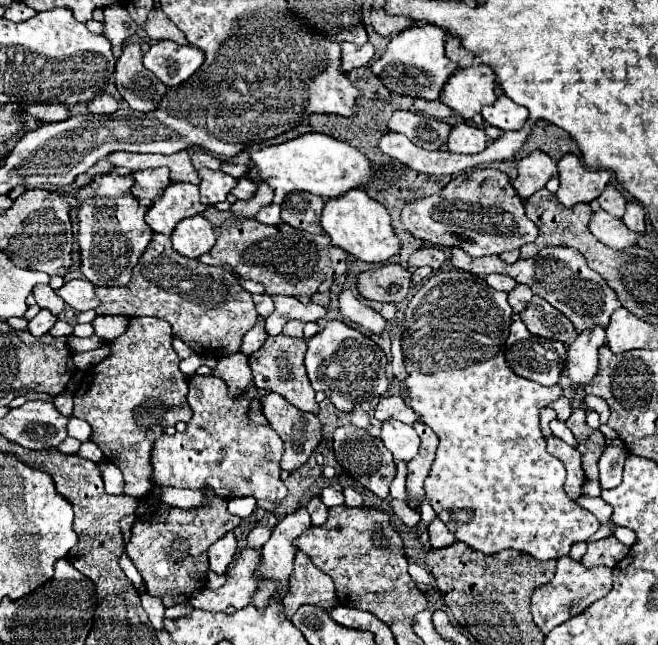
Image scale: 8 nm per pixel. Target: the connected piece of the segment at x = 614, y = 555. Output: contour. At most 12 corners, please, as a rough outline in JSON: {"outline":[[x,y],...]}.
{"outline":[[616,537],[588,543],[584,567],[616,567],[628,547]]}

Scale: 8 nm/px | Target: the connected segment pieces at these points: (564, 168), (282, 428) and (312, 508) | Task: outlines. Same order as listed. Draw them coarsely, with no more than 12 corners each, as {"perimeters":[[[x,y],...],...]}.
{"perimeters":[[[576,155],[558,161],[564,207],[590,203],[610,183],[610,171],[588,169]],[[276,393],[260,399],[284,441],[280,467],[296,471],[322,441],[314,413]],[[318,495],[308,501],[308,513],[312,525],[326,521],[328,507]]]}

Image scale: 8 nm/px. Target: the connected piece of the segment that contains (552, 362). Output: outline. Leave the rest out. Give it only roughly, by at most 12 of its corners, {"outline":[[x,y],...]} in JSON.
{"outline":[[510,325],[506,361],[524,379],[556,385],[564,343]]}

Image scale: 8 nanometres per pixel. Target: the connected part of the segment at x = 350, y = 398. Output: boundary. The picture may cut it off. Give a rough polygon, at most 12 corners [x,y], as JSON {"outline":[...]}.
{"outline":[[342,321],[310,337],[314,391],[350,413],[388,389],[384,351]]}

